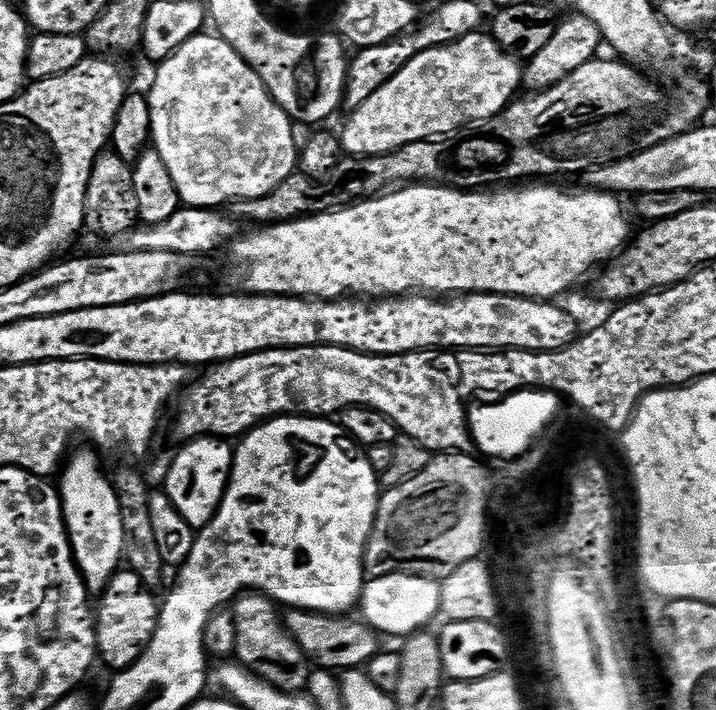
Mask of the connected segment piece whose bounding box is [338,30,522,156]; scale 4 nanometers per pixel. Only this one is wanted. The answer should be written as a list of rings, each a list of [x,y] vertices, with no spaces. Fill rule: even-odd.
[[[465,31],[462,38],[446,46],[438,46],[410,58],[410,62],[406,62],[406,66],[402,66],[402,70],[398,70],[386,86],[382,86],[382,90],[350,113],[344,124],[344,133],[340,132],[338,136],[340,147],[348,156],[377,156],[398,150],[410,142],[449,137],[468,125],[499,115],[513,102],[517,95],[516,84],[518,88],[521,80],[521,61],[501,50],[492,41],[491,35]]]

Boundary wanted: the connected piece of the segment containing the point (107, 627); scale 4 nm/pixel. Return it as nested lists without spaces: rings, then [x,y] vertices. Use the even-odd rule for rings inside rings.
[[[121,570],[112,577],[99,597],[100,608],[95,609],[96,651],[99,659],[105,660],[112,670],[130,667],[147,650],[150,638],[154,638],[156,624],[160,620],[160,604],[153,593],[145,588],[138,574]]]

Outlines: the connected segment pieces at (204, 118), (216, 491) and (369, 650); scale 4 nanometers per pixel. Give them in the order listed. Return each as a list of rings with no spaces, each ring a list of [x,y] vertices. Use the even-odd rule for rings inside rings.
[[[208,35],[190,38],[170,58],[159,61],[152,89],[147,89],[146,95],[152,127],[150,144],[162,154],[181,201],[189,208],[219,209],[234,200],[270,194],[278,182],[297,171],[298,151],[291,134],[293,120],[276,105],[260,75],[219,35]]]
[[[197,438],[187,441],[181,448],[184,449],[173,458],[162,488],[178,514],[186,518],[191,528],[199,530],[205,528],[220,509],[224,492],[228,489],[228,475],[232,472],[234,448],[220,438]]]
[[[294,608],[283,613],[282,623],[315,667],[343,674],[349,672],[351,668],[363,669],[368,666],[364,664],[370,663],[375,658],[381,640],[363,619],[347,620],[348,618],[344,614],[307,612],[305,608]]]

